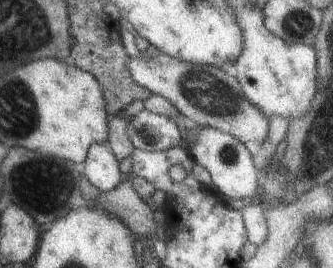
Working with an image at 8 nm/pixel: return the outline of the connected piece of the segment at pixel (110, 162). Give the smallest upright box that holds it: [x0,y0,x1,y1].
[83,142,123,193]

